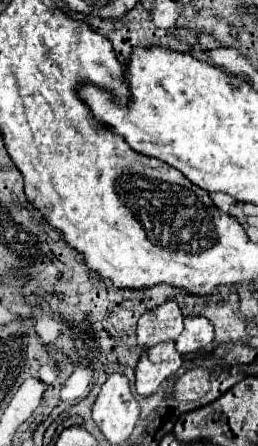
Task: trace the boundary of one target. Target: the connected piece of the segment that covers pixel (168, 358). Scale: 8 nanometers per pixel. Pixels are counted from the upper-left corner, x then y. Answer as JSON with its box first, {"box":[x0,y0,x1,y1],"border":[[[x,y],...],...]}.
{"box":[136,341,182,395],"border":[[[162,341],[140,355],[136,365],[136,391],[138,395],[152,395],[170,375],[182,365],[182,355],[176,351],[174,341]]]}

